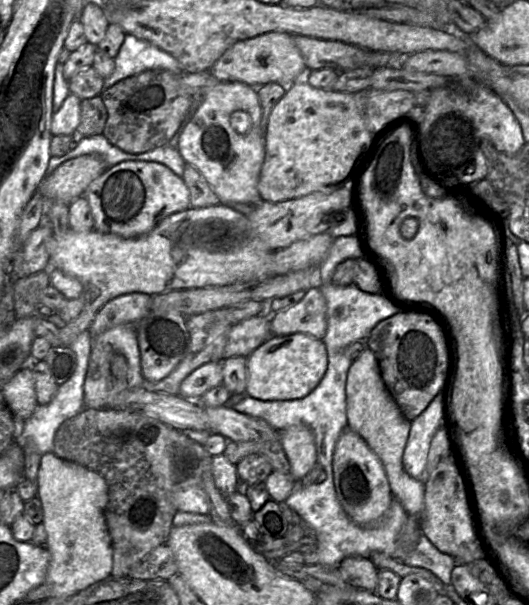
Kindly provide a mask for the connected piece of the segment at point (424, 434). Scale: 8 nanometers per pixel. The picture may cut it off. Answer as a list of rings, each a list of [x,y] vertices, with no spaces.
[[[441,392],[427,408],[411,422],[411,427],[403,452],[402,463],[405,472],[412,478],[426,483],[427,457],[431,440],[441,423]]]

